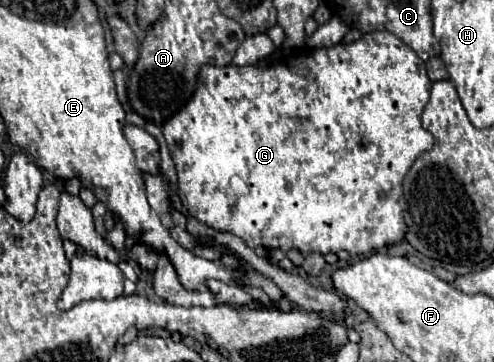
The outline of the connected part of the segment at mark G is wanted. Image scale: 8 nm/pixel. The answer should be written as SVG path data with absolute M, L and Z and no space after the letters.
M389 31L367 33L359 41L353 41L349 45L339 43L333 47L301 51L291 55L287 63L279 63L269 69L261 69L255 65L247 65L247 67L203 65L197 75L197 89L193 97L163 125L163 135L167 139L171 155L175 151L179 199L191 217L209 225L211 229L241 237L251 249L259 245L267 249L279 247L283 251L299 249L303 255L309 255L313 251L327 255L345 249L351 255L369 255L373 251L383 249L385 245L397 243L407 233L407 225L403 221L403 203L401 203L403 177L407 175L413 161L421 153L425 153L425 149L433 147L433 135L421 125L421 113L429 101L431 85L433 83L427 77L425 63L415 55L415 51L409 45L405 45L399 37L395 37Z

